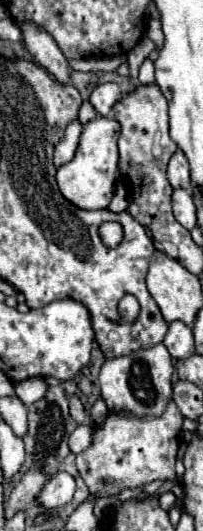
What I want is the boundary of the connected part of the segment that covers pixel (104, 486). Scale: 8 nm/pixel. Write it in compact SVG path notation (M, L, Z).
M169 399L163 415L133 415L129 411L111 411L107 419L93 431L91 445L77 455L77 471L87 489L95 497L113 497L121 489L137 489L155 479L175 479L175 459L179 449L179 431L183 415L173 399Z

